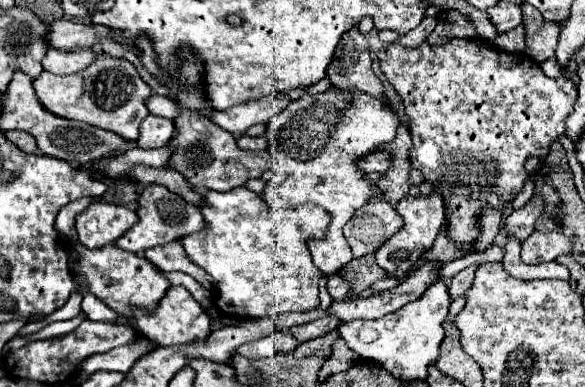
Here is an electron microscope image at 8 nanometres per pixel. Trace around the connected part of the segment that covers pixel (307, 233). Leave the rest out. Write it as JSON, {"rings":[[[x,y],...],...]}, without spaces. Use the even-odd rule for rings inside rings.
{"rings":[[[239,186],[229,192],[209,190],[205,198],[207,204],[211,204],[201,208],[207,228],[181,238],[181,244],[187,256],[215,278],[219,290],[217,308],[223,310],[221,314],[233,318],[267,318],[285,312],[307,312],[319,306],[317,284],[321,272],[311,260],[307,242],[325,238],[327,226],[331,224],[331,216],[321,206],[307,202],[305,206],[295,206],[291,210],[271,210],[271,206],[263,202],[263,196],[247,190],[245,186]]]}

